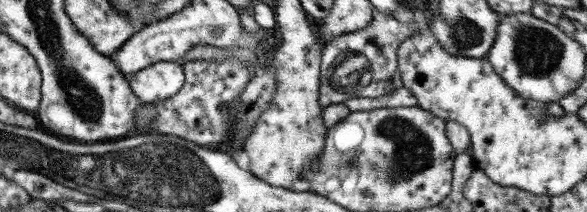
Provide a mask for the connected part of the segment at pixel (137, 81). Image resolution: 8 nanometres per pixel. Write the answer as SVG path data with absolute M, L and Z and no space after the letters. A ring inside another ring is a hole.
M162 61L127 76L128 85L141 103L152 103L175 95L184 82L182 64Z

